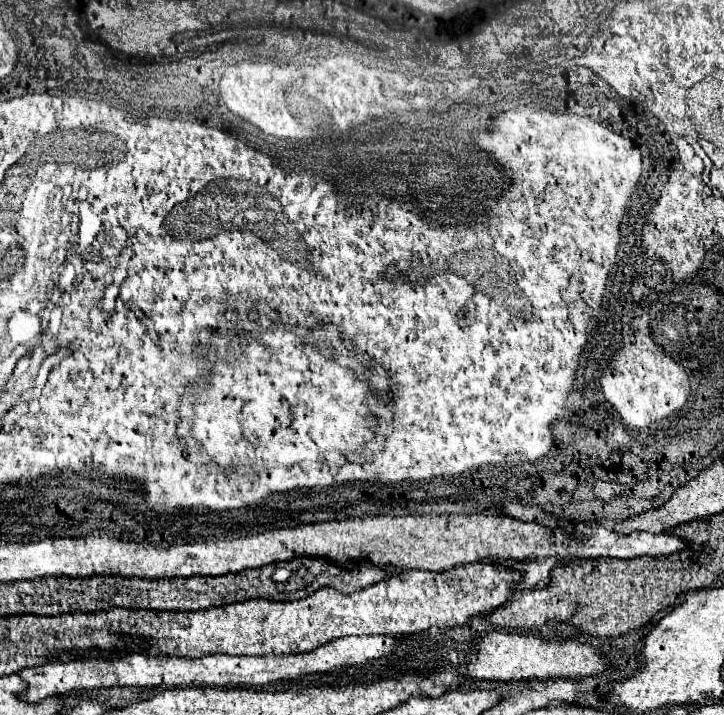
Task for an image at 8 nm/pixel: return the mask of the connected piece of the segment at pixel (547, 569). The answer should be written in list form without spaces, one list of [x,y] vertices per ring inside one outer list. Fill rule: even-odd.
[[[545,557],[545,559],[535,559],[535,561],[513,561],[513,569],[525,573],[523,581],[519,581],[515,593],[519,591],[529,591],[543,585],[549,585],[551,579],[551,569],[555,567],[555,557]]]

